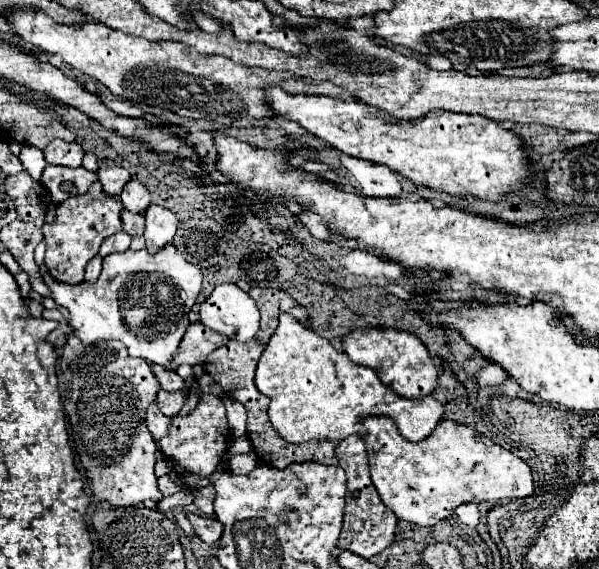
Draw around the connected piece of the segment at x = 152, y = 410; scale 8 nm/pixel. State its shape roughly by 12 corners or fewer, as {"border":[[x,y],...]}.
{"border":[[155,403],[149,405],[145,425],[155,439],[169,431],[171,419],[161,415]]}

